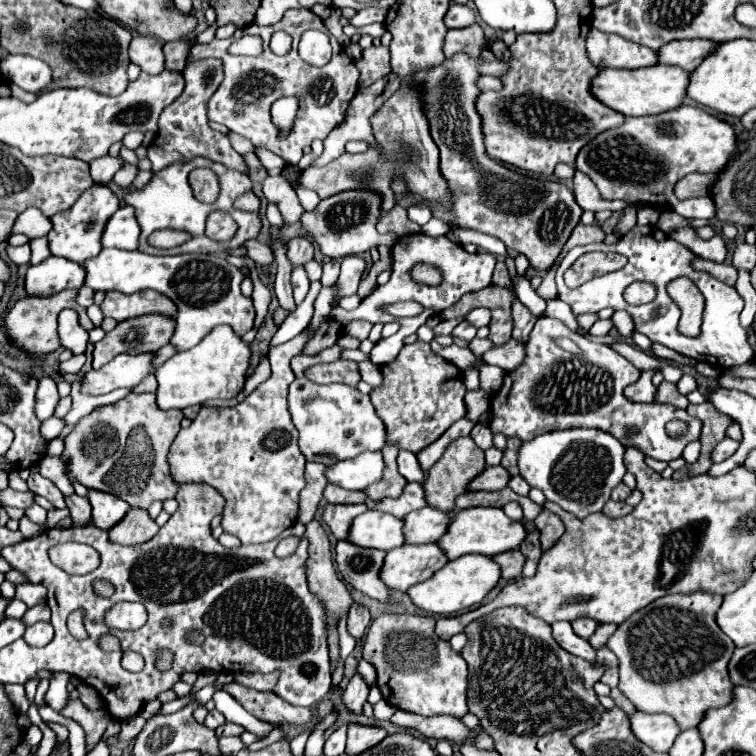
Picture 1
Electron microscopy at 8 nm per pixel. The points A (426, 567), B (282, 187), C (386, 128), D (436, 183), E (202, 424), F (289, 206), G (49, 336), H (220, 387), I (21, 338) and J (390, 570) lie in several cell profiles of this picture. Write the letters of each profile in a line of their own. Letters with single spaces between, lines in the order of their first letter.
A J
B F
C D
E
G I
H

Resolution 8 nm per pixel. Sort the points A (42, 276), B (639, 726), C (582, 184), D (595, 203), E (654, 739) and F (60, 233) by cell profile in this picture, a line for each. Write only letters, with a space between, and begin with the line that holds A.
A
B E
C D
F

